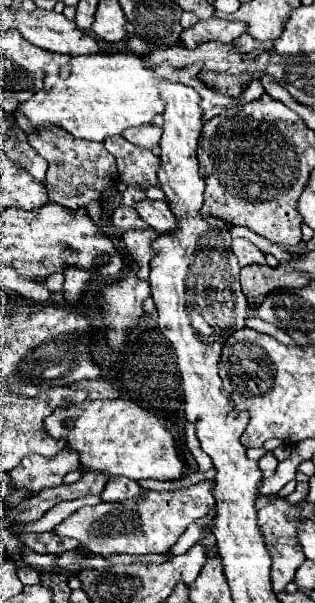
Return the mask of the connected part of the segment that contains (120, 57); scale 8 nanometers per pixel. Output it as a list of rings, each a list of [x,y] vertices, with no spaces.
[[[98,52],[98,54],[86,54],[86,56],[76,56],[70,60],[72,70],[68,68],[46,68],[46,80],[44,88],[36,92],[28,102],[20,104],[20,112],[24,112],[32,126],[48,126],[56,124],[62,126],[64,130],[72,132],[78,138],[86,140],[96,140],[104,142],[108,136],[116,136],[122,130],[130,126],[144,126],[152,124],[154,116],[164,112],[164,102],[160,100],[160,88],[158,82],[172,82],[172,84],[184,84],[194,88],[202,102],[202,110],[210,110],[214,106],[244,106],[248,102],[256,102],[264,94],[264,86],[260,80],[252,80],[240,96],[230,96],[214,90],[206,82],[200,80],[202,64],[192,64],[192,66],[182,66],[174,68],[170,64],[150,64],[142,60],[136,54],[126,54],[126,52]]]

